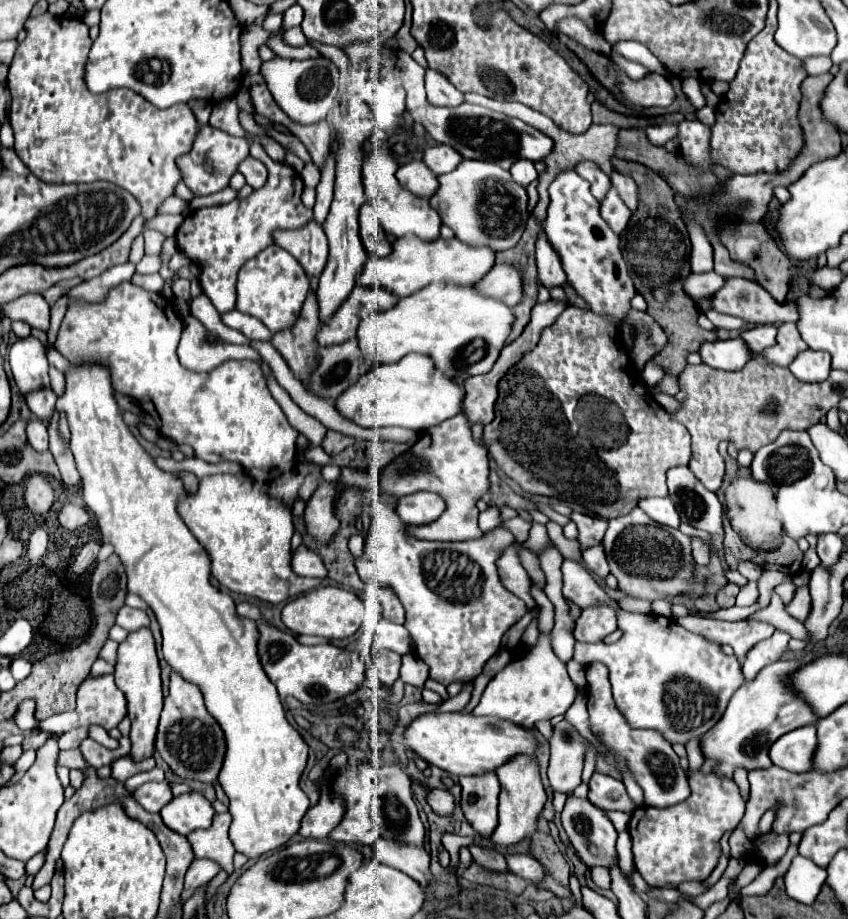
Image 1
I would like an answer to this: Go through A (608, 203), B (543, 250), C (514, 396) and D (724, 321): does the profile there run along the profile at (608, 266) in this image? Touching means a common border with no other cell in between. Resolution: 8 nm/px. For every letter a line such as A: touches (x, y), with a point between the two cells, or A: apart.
A: touches (606, 221)
B: touches (556, 254)
C: touches (595, 312)
D: apart

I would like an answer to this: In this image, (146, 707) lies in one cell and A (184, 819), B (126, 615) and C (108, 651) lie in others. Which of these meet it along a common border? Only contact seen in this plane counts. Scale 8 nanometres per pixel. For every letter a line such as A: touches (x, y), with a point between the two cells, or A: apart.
A: apart
B: touches (138, 629)
C: touches (117, 654)

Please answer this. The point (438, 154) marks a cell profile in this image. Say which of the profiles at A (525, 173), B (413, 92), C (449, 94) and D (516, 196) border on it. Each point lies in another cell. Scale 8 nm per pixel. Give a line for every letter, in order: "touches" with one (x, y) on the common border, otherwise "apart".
A: apart
B: touches (450, 146)
C: apart
D: touches (451, 170)

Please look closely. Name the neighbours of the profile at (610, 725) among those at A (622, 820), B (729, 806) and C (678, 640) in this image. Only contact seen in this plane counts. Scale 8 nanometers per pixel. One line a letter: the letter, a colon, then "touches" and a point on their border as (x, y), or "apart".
A: apart
B: touches (677, 802)
C: touches (621, 712)

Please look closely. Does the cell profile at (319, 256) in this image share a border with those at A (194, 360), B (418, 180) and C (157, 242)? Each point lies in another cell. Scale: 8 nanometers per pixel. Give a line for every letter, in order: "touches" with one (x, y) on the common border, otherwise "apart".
A: apart
B: apart
C: apart

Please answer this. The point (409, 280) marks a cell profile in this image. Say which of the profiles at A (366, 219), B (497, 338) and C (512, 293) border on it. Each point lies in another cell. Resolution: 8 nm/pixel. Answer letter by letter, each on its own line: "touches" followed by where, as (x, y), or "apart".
A: touches (382, 257)
B: touches (414, 292)
C: touches (485, 274)

